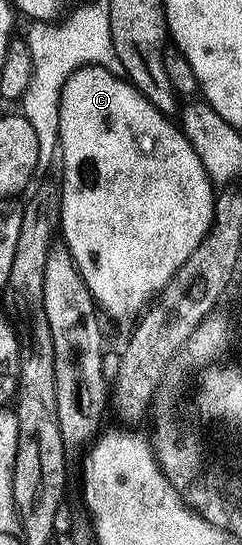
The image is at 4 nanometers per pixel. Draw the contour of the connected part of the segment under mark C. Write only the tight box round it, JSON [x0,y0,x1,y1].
[58,68,217,320]

